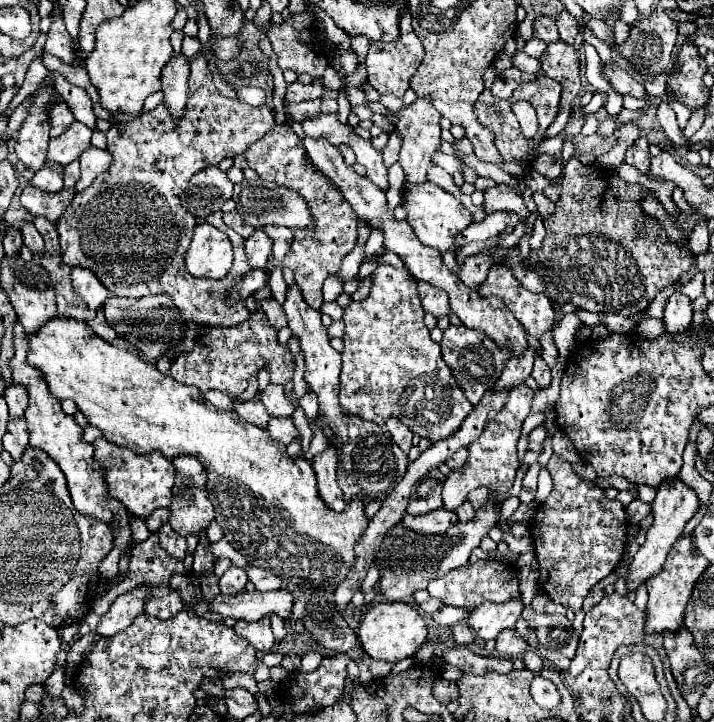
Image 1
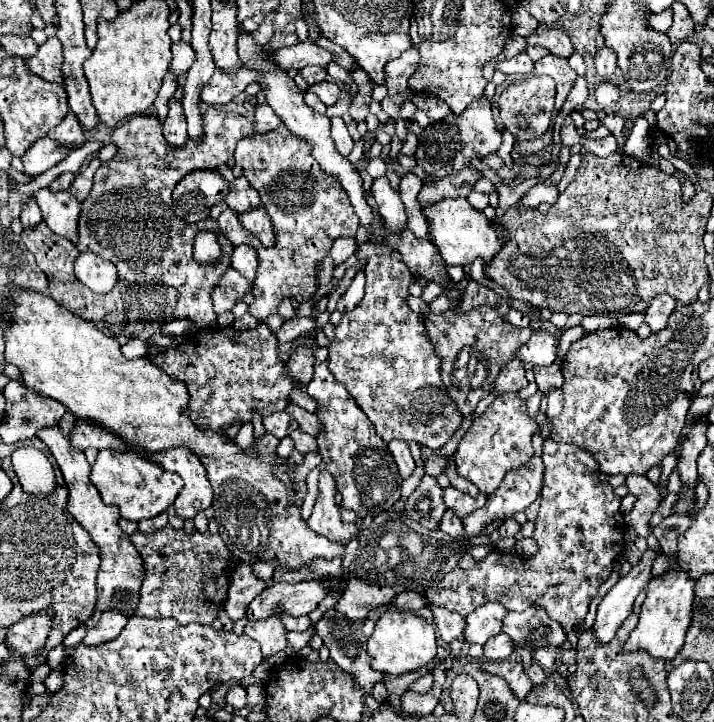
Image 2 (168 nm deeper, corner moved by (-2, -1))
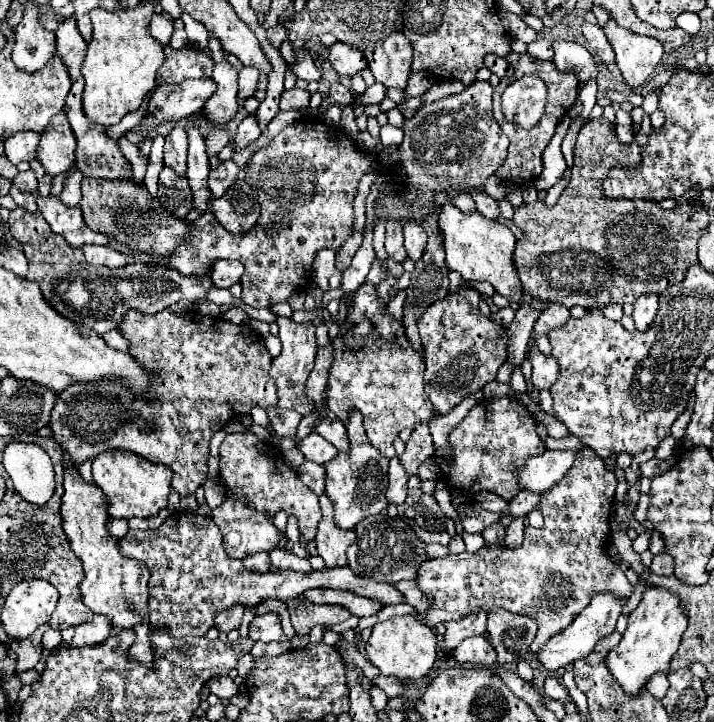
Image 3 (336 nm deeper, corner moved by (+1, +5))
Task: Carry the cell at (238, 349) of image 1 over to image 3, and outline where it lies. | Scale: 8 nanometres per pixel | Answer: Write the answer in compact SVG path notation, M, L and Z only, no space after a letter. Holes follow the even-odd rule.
M169 309L157 315L145 315L131 311L121 323L119 331L131 341L129 353L149 371L157 373L159 379L145 397L133 397L127 389L121 389L117 381L105 381L105 385L73 385L57 397L57 407L51 413L49 427L53 429L55 441L67 449L75 463L93 459L105 449L125 449L151 463L165 463L173 469L173 489L185 497L193 495L203 487L207 479L207 459L211 437L231 419L249 415L253 407L269 409L277 405L275 381L269 375L273 357L269 355L263 337L249 325L235 325L219 317L201 313L175 315ZM135 419L149 419L145 429L135 427Z

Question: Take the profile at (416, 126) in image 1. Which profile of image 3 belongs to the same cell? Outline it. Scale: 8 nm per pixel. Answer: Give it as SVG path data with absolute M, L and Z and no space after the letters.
M405 219L403 221L403 235L405 235L405 249L407 249L407 255L417 261L421 255L423 255L423 249L425 249L425 243L427 243L427 237L425 237L425 231L421 225L417 225L415 219Z

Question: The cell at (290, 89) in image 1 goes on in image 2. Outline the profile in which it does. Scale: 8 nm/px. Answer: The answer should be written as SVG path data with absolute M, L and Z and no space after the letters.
M322 81L322 83L312 85L308 91L310 91L310 93L316 93L316 95L322 99L324 105L334 105L334 103L338 101L342 89L340 89L340 85L334 83L334 81Z

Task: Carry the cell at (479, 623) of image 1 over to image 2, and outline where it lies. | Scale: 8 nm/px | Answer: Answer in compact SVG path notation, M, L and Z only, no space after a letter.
M486 603L484 607L478 607L476 611L472 611L472 615L466 617L464 641L484 645L490 637L502 633L504 615L506 609L500 607L500 603Z

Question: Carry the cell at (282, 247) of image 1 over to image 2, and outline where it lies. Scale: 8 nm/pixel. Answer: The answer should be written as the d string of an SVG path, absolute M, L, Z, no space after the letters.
M254 207L252 211L244 211L238 215L238 221L242 223L244 229L248 229L252 235L256 235L262 245L270 247L274 243L274 231L272 223L264 211L264 207Z

